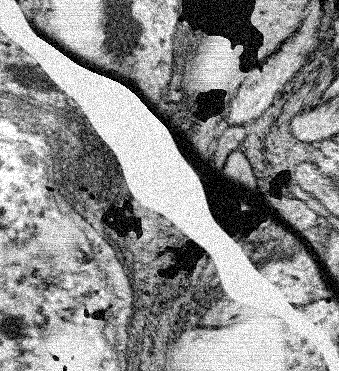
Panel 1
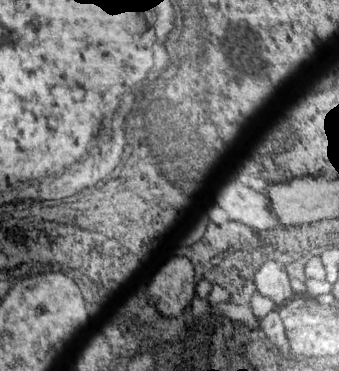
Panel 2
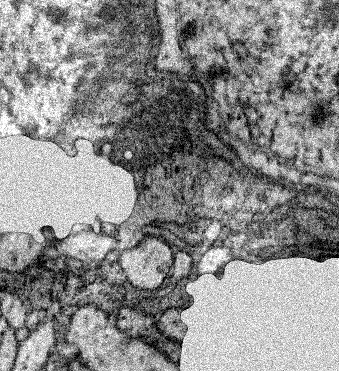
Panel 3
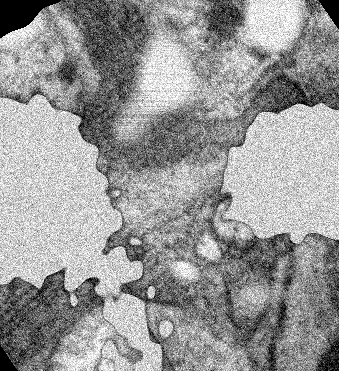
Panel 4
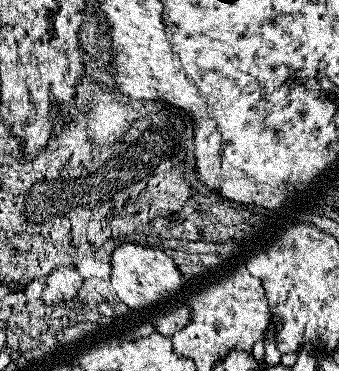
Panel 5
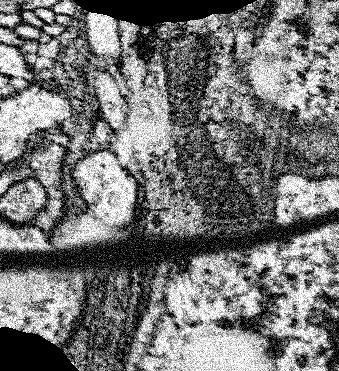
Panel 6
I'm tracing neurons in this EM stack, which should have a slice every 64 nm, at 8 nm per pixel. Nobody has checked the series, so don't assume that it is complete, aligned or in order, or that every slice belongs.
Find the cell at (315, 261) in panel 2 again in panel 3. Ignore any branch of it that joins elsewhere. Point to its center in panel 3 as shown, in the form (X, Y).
(6, 354)

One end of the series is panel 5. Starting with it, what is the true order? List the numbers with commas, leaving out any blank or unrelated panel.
5, 6, 3, 4, 1, 2

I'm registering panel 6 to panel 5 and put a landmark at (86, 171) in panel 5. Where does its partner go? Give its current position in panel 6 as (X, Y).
(205, 109)

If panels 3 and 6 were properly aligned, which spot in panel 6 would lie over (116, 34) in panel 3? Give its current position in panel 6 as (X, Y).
(330, 140)

